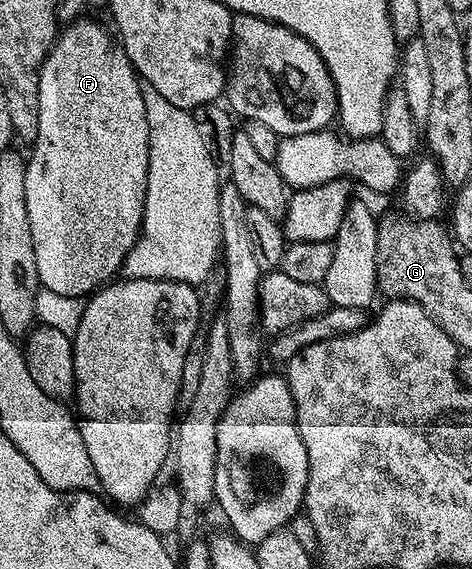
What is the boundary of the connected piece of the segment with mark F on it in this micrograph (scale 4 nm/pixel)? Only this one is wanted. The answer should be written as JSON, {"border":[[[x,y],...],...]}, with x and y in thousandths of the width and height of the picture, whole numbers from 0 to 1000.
{"border":[[[169,30],[144,39],[125,56],[106,93],[83,123],[83,211],[74,258],[57,279],[53,304],[53,360],[61,367],[61,404],[70,409],[70,445],[78,459],[78,480],[89,510],[129,515],[138,522],[184,522],[197,508],[254,482],[273,438],[294,420],[294,404],[303,399],[307,367],[307,332],[316,311],[316,213],[307,206],[307,178],[299,141],[286,128],[286,118],[261,90],[261,79],[233,53],[225,54],[210,40],[186,30]]]}

